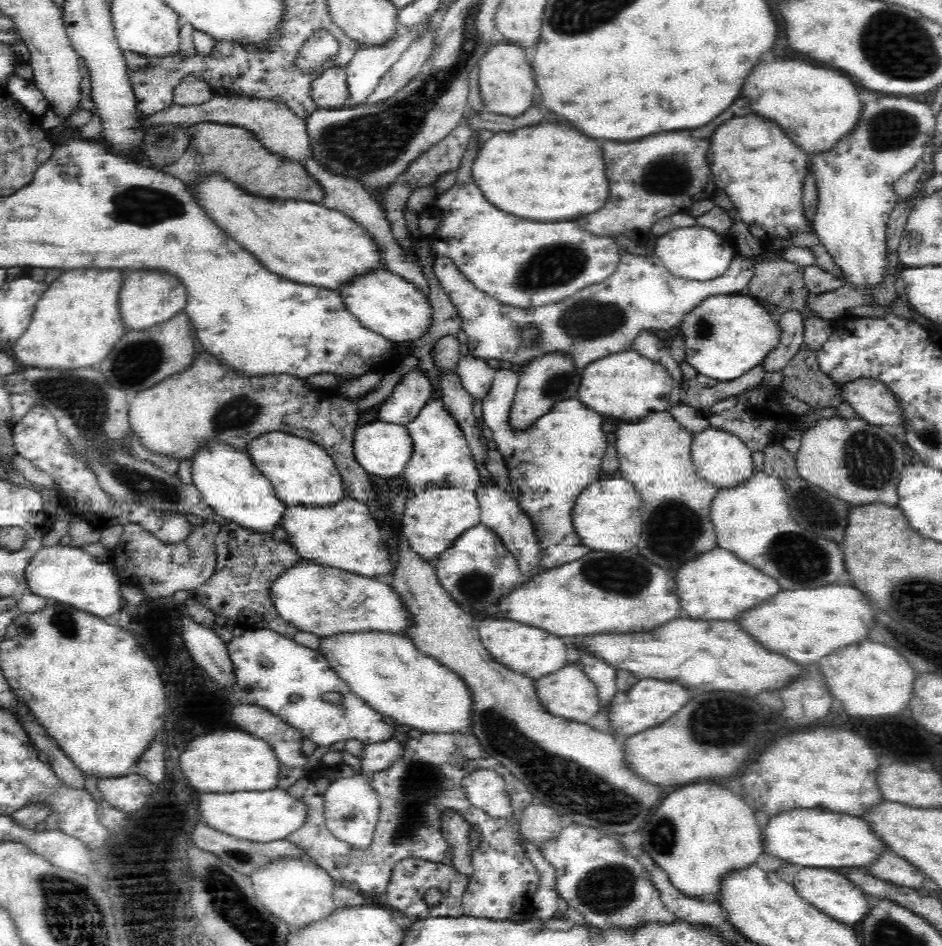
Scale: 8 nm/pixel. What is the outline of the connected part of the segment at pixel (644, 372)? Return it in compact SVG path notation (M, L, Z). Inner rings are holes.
M633 348L608 354L590 362L582 370L578 400L598 414L610 414L621 421L634 421L643 415L668 411L672 377L662 364L644 358Z

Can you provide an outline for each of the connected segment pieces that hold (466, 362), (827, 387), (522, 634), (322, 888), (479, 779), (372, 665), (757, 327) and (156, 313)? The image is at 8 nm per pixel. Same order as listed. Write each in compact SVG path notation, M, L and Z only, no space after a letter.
M470 353L460 356L456 369L460 375L462 386L473 399L480 400L490 390L494 374L497 371L488 365L486 358L478 358Z
M804 343L783 368L780 385L810 408L836 407L841 404L834 394L834 380L818 364L817 351Z
M497 618L482 620L477 631L480 635L482 648L486 649L492 660L512 672L533 679L550 674L551 671L558 670L560 666L564 666L570 661L567 655L567 647L558 635L533 626Z
M284 854L259 863L249 874L257 901L289 927L302 926L334 910L334 880L327 870L301 855Z
M477 768L473 772L466 774L462 780L462 789L471 804L490 817L507 818L511 814L510 802L514 798L507 790L506 780L494 770L488 768Z
M340 630L334 634L318 636L317 651L354 694L367 702L370 708L388 715L395 723L406 724L422 733L468 732L467 711L470 710L470 697L467 696L466 687L450 669L418 650L408 637L392 630Z
M710 296L698 303L682 319L681 328L686 336L685 362L694 366L698 374L710 377L716 382L732 381L744 372L754 368L766 358L779 336L778 324L766 313L767 306L748 296Z
M141 269L131 271L124 279L120 292L120 310L125 326L130 330L145 330L153 325L165 323L178 313L184 312L188 304L186 283L169 271Z

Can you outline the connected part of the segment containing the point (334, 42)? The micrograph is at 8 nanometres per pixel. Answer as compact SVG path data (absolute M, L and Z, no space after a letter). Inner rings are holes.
M328 29L312 30L302 46L298 46L292 67L302 75L310 75L316 70L321 72L338 60L340 47L338 39Z

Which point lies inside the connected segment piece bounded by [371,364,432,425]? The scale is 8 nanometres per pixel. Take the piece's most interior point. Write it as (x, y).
(412, 392)

